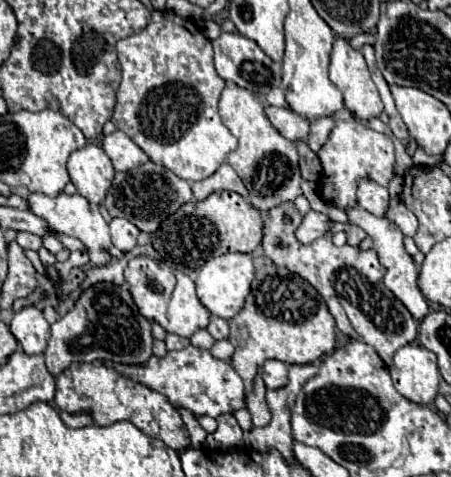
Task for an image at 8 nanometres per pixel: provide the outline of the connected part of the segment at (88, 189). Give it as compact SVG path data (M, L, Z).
M88 143L84 149L78 149L70 155L68 173L78 193L92 205L100 205L104 201L114 179L110 157L94 143Z

